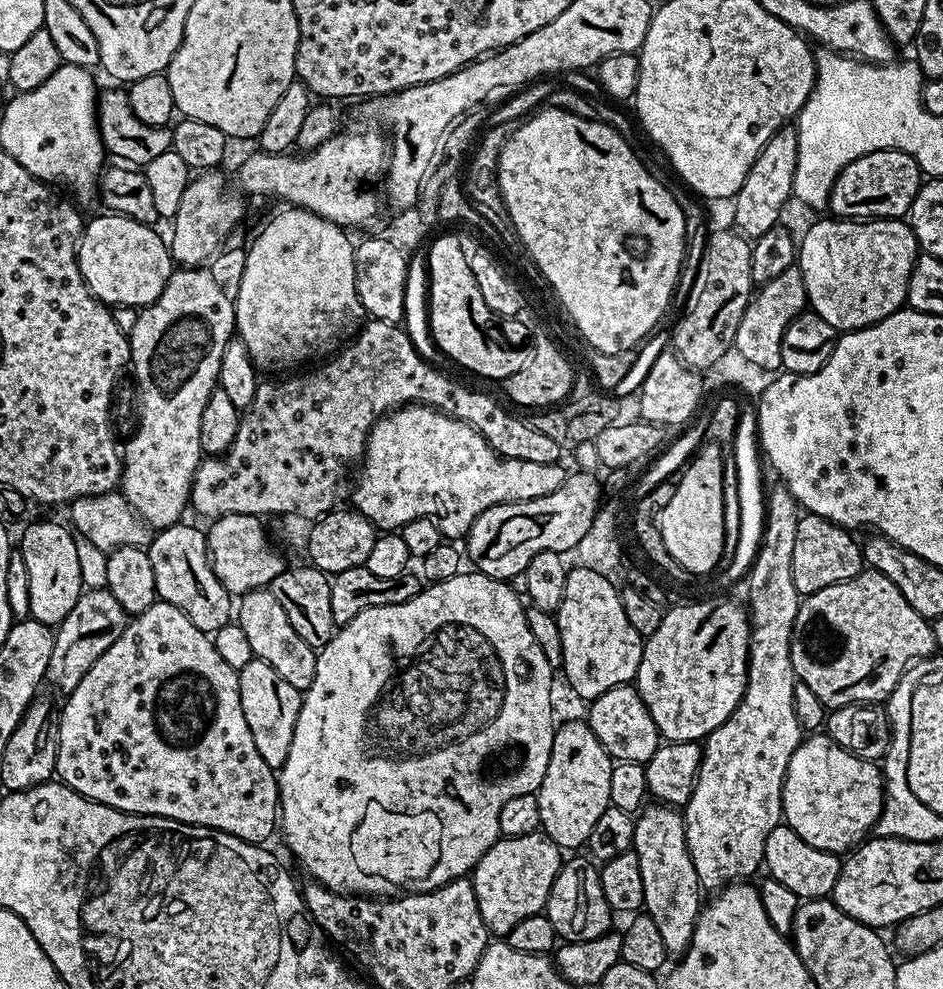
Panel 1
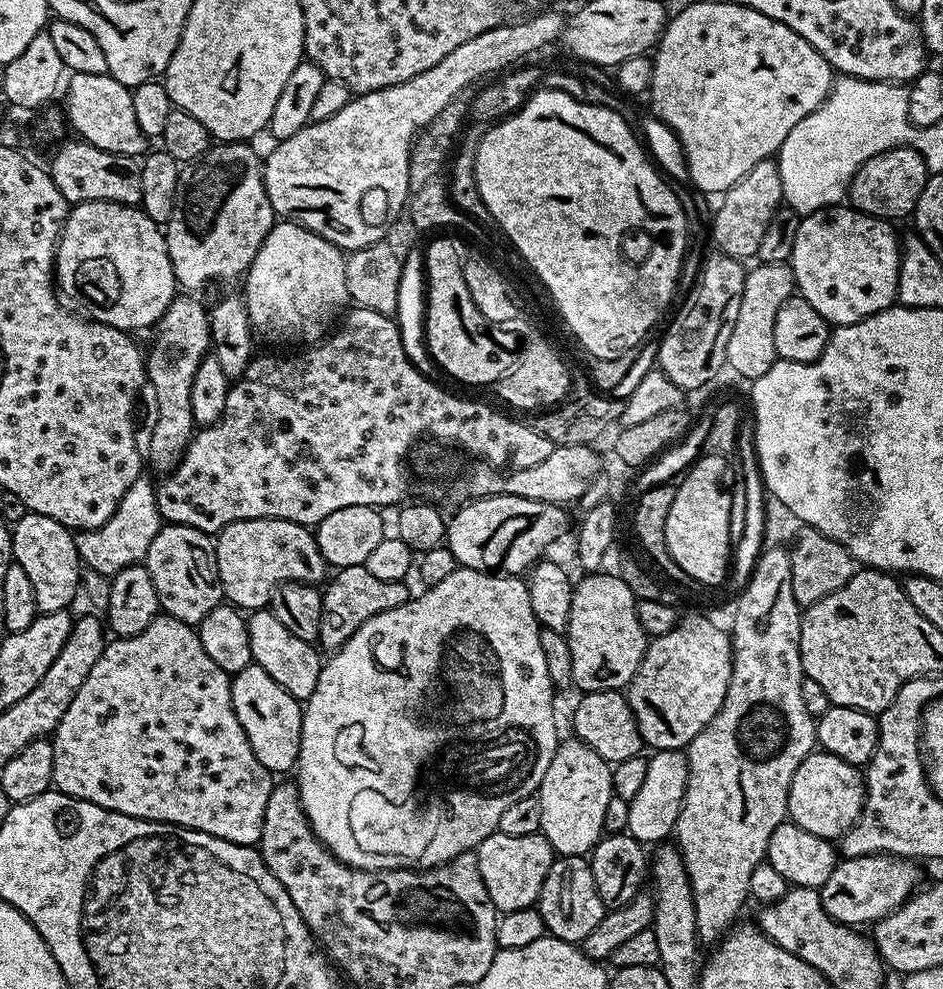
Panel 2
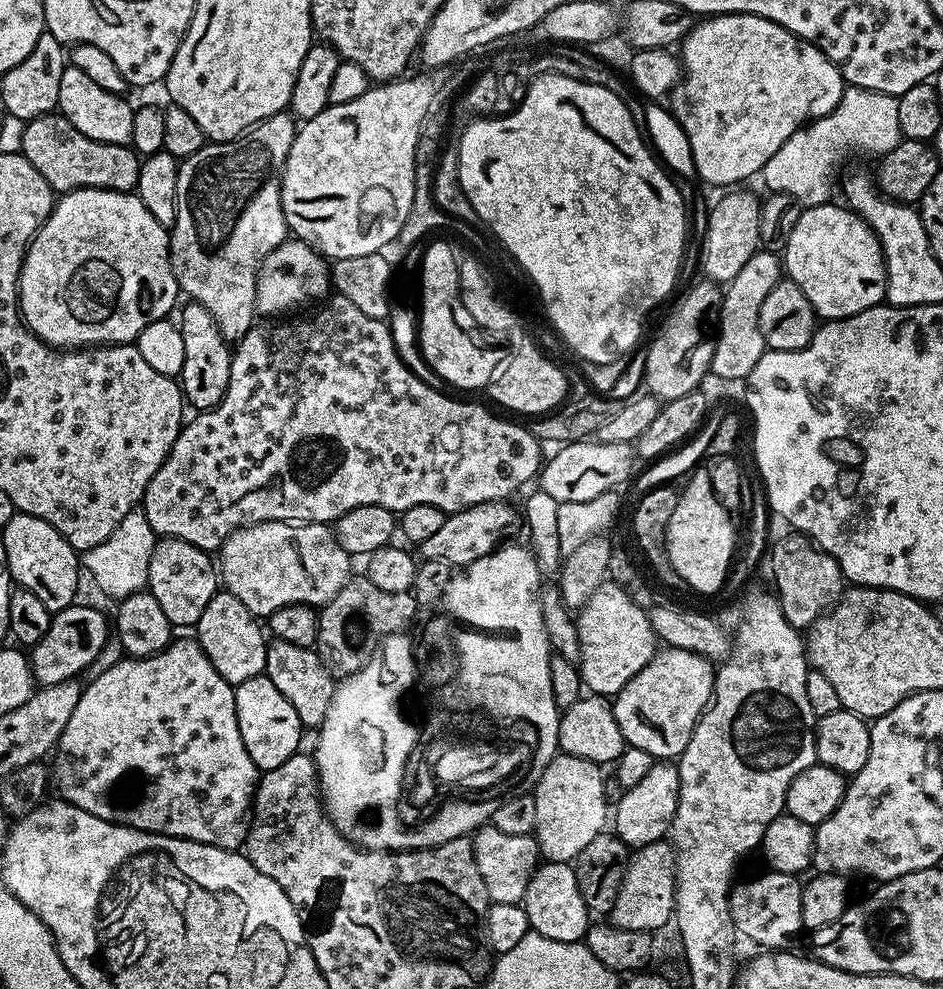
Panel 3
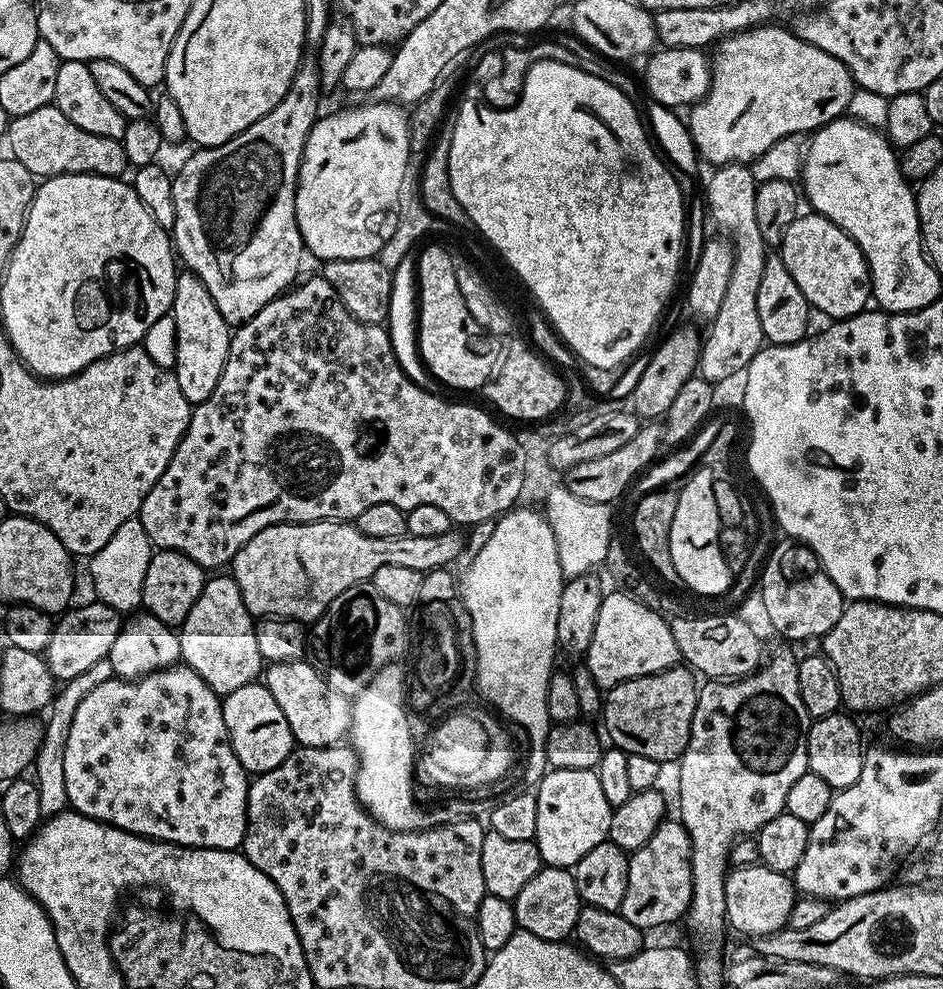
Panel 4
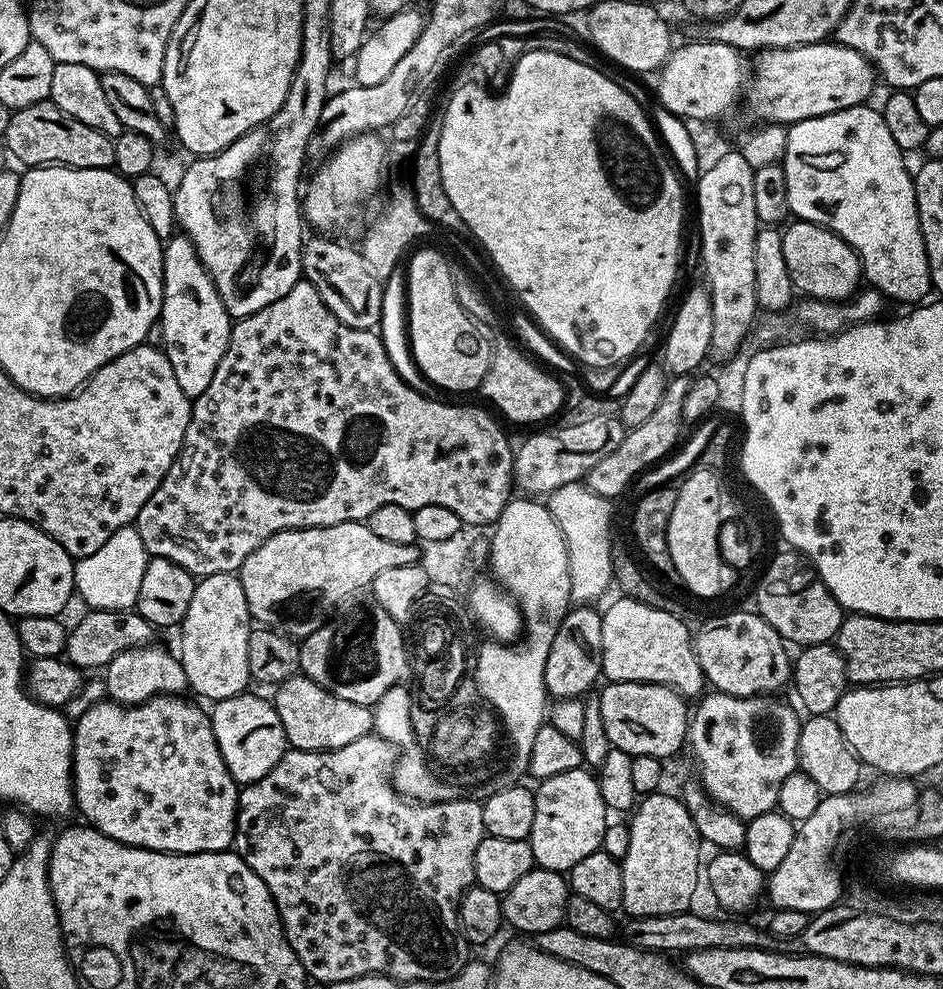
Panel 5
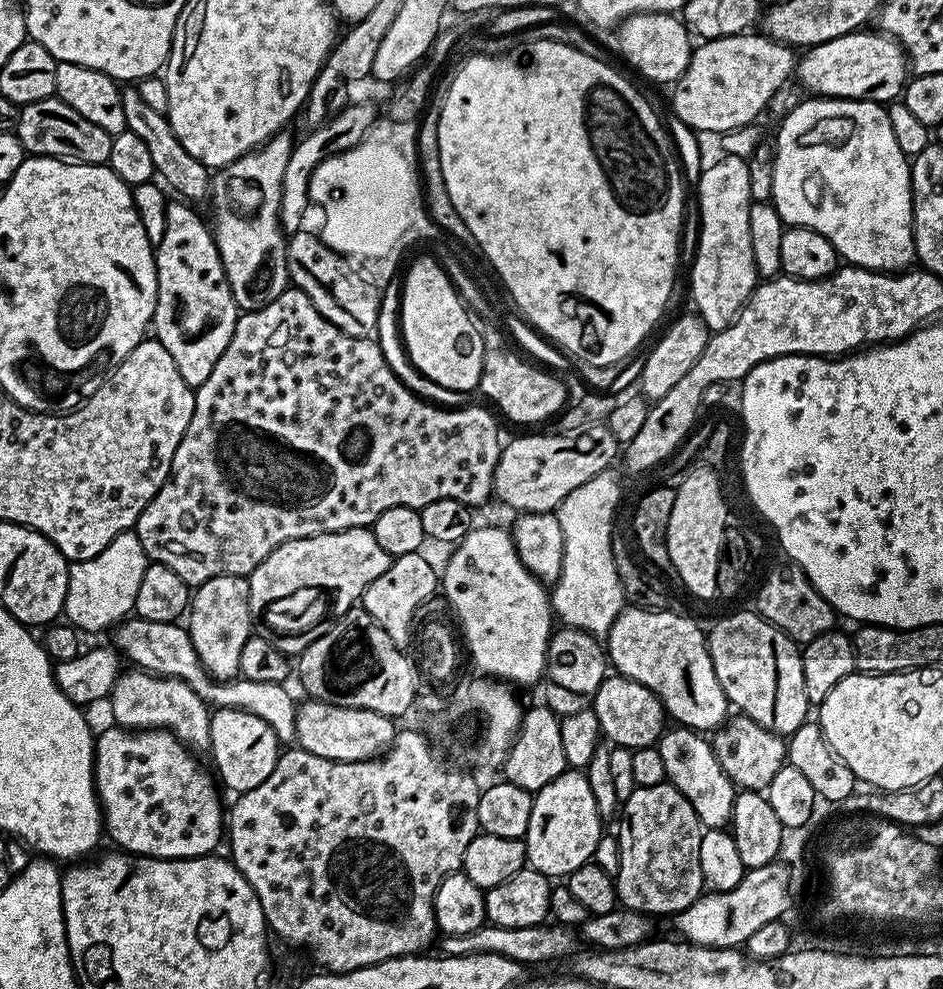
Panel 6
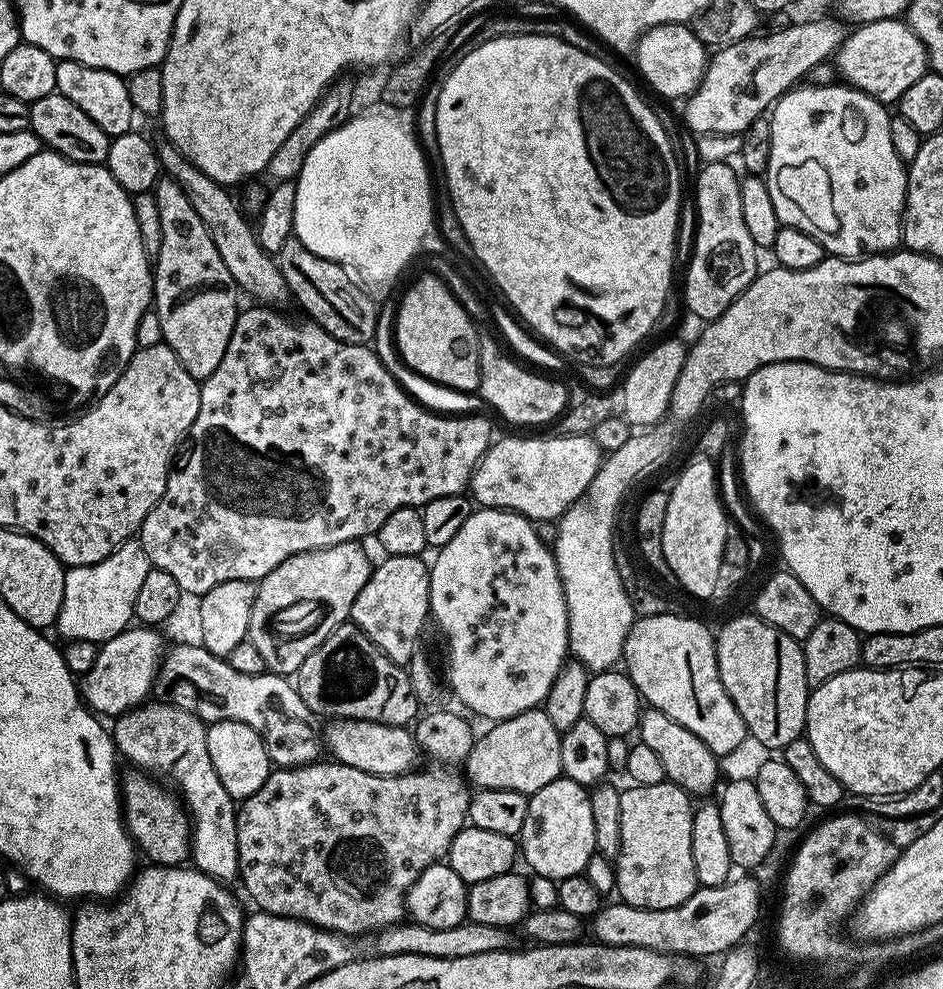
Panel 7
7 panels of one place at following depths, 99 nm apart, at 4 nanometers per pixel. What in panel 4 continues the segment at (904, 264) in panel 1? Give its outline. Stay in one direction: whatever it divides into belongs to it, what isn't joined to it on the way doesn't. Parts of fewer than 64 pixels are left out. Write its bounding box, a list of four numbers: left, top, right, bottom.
[778,214,872,321]

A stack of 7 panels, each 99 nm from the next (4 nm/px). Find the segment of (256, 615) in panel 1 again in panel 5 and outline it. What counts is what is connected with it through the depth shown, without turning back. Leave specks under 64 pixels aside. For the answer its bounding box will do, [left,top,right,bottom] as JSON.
[274,674,374,752]

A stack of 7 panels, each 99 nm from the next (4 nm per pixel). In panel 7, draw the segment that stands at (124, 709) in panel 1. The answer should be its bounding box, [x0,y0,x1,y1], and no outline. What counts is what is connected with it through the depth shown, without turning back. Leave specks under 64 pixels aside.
[122,770,192,866]

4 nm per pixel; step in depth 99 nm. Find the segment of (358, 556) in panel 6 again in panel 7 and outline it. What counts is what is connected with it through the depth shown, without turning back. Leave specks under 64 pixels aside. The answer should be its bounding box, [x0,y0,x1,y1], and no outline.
[248,540,374,677]

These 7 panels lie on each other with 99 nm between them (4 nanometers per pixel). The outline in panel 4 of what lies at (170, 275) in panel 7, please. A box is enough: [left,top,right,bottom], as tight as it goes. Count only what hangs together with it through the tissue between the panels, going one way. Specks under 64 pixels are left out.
[170,270,232,406]

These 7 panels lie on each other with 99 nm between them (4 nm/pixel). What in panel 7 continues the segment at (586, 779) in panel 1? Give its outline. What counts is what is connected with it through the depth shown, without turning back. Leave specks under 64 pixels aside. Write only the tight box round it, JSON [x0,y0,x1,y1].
[518,778,597,882]

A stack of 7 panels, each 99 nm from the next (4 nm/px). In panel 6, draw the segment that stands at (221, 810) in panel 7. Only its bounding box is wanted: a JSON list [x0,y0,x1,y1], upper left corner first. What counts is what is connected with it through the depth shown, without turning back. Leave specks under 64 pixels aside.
[110,670,211,753]

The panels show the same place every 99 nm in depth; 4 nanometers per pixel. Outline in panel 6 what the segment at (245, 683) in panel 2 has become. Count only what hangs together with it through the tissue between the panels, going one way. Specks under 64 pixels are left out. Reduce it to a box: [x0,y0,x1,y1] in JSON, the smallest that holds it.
[210,708,282,794]

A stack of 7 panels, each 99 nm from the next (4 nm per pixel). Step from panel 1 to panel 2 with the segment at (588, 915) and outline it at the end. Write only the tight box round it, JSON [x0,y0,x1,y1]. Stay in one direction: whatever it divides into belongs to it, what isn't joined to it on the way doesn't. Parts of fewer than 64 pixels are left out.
[538,856,606,945]

